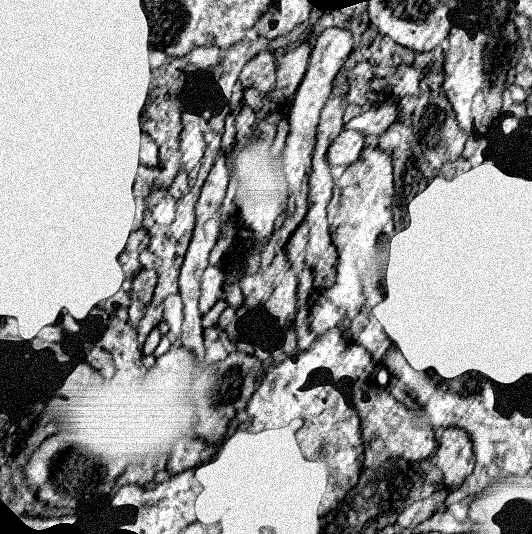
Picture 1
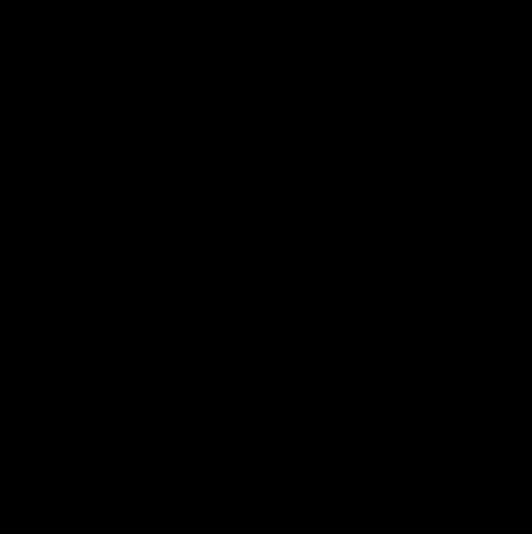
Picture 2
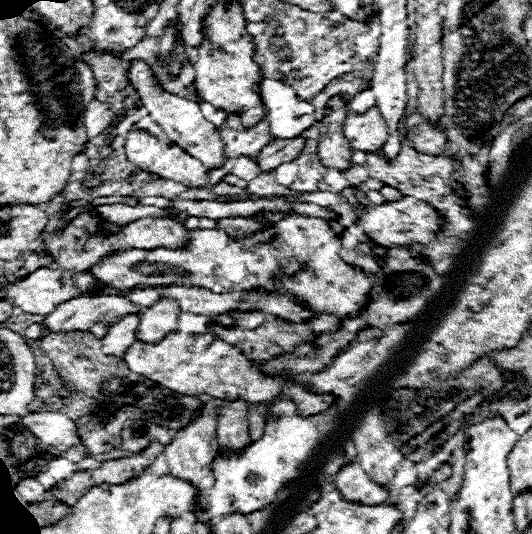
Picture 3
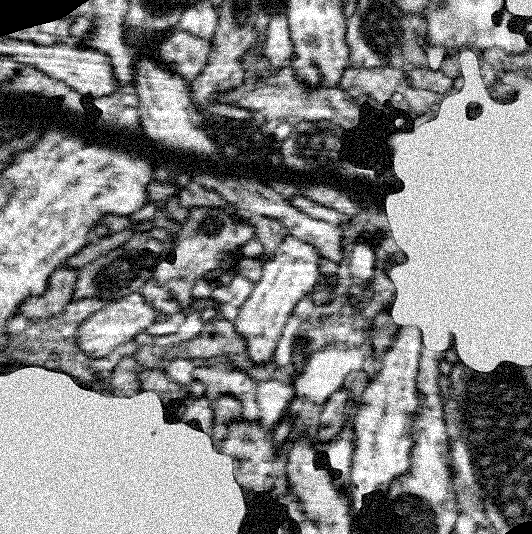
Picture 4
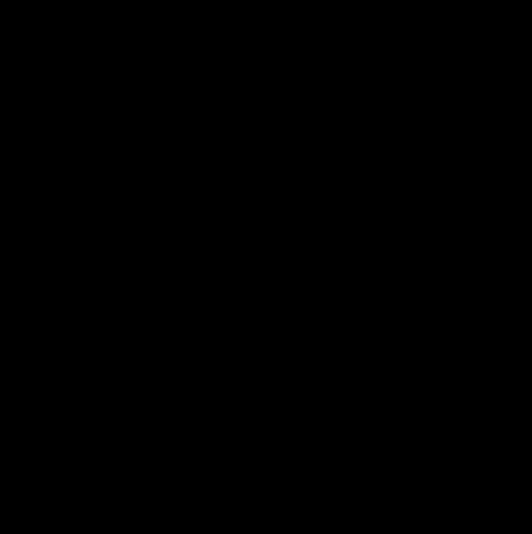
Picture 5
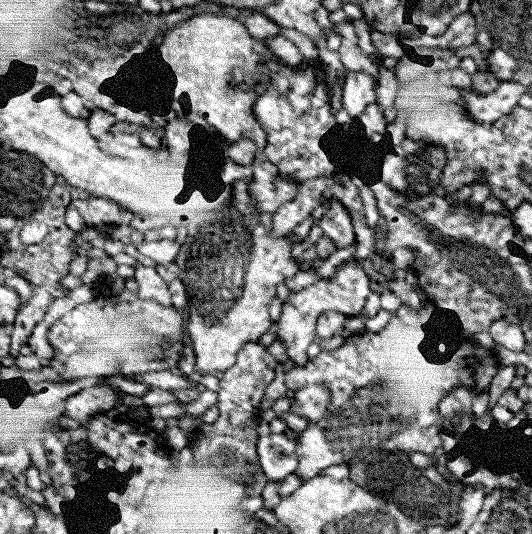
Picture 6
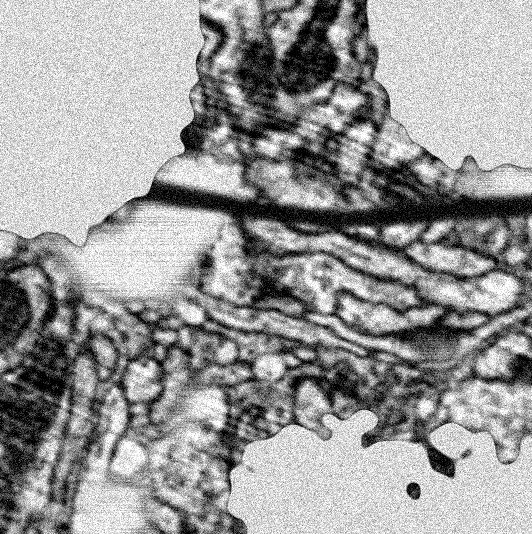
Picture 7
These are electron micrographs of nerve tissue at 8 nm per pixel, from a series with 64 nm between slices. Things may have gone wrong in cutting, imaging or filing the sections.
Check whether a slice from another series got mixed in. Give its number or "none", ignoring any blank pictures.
6

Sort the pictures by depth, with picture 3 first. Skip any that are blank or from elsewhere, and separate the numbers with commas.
3, 7, 1, 4

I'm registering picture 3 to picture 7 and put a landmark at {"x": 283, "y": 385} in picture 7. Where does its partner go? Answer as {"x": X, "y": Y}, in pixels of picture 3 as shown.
{"x": 228, "y": 151}

